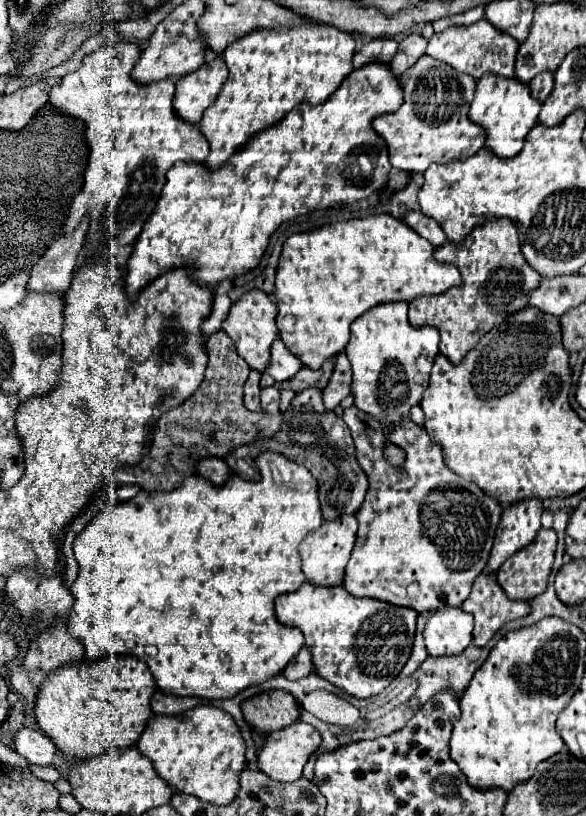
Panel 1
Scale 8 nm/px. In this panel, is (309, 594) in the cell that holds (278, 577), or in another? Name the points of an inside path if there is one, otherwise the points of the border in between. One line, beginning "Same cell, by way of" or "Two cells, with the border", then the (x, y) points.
Two cells, with the border (305, 646), (303, 633), (297, 627), (284, 625), (284, 623), (280, 623), (277, 620), (275, 600), (281, 594), (296, 591), (306, 581)

